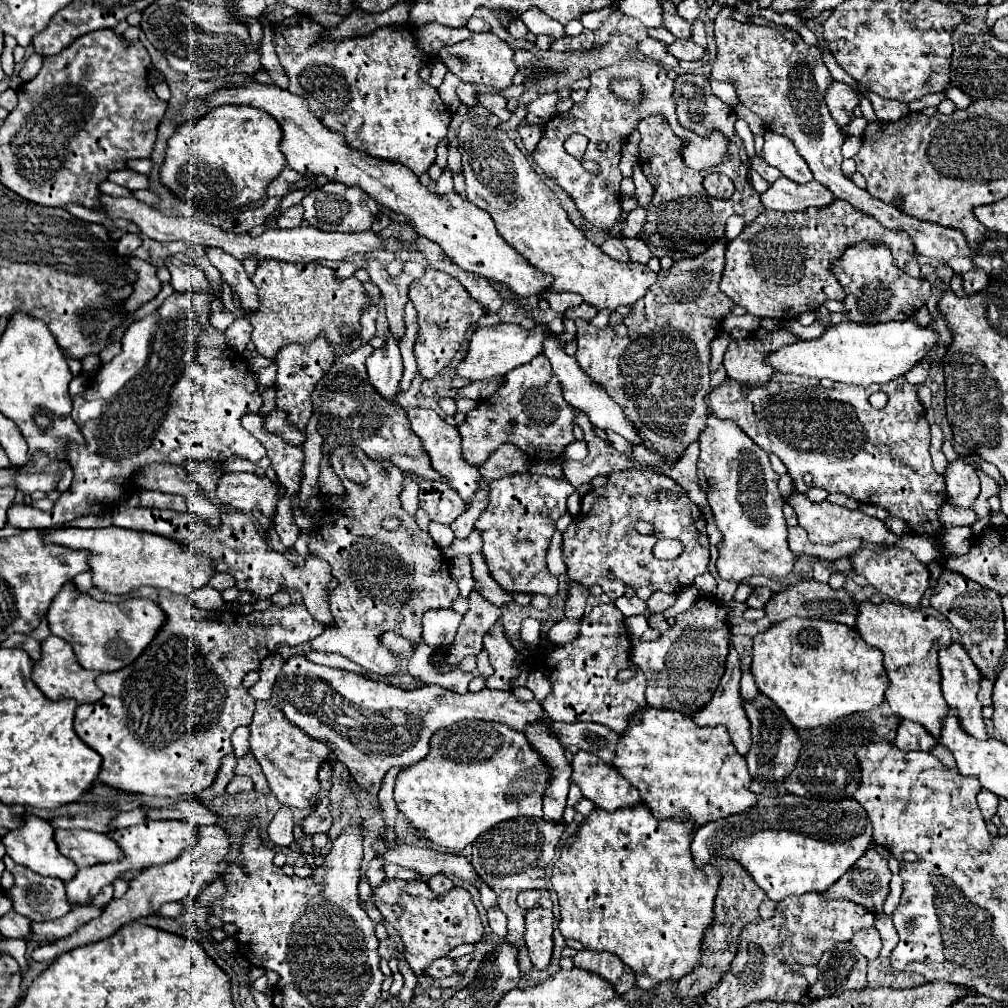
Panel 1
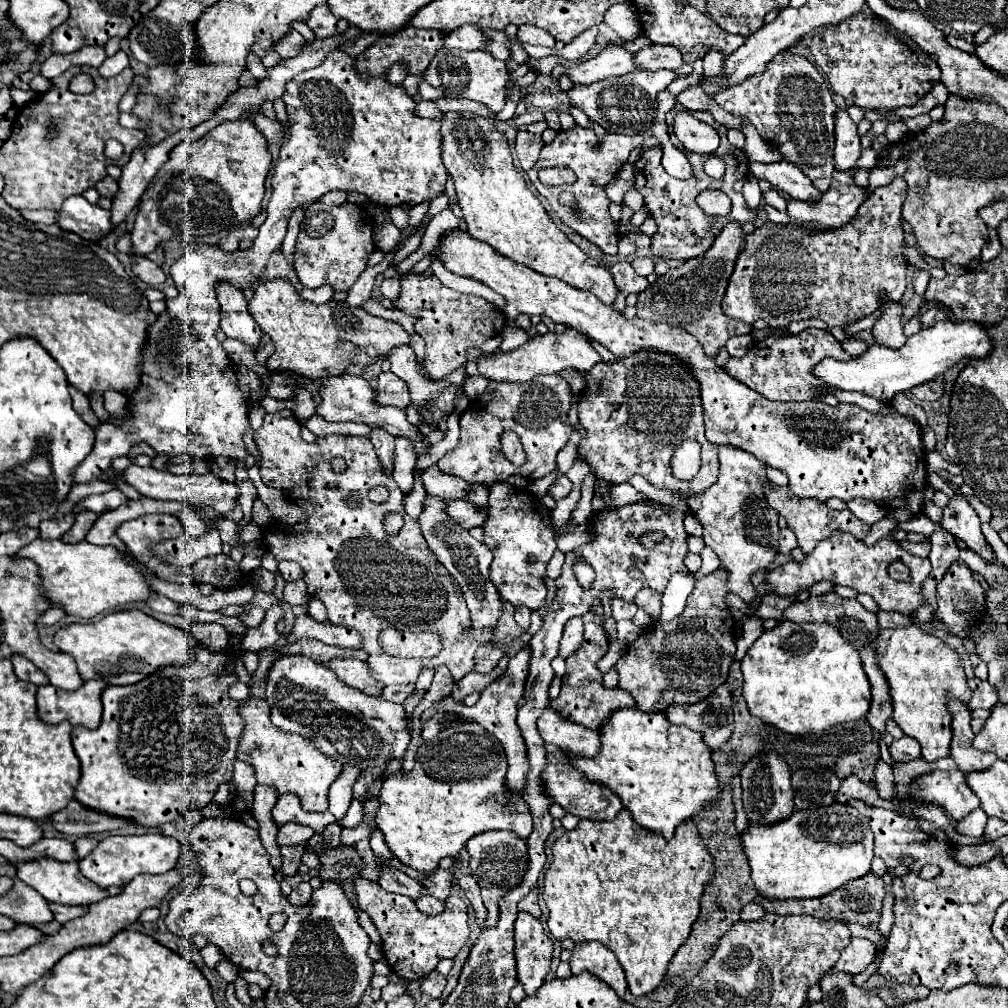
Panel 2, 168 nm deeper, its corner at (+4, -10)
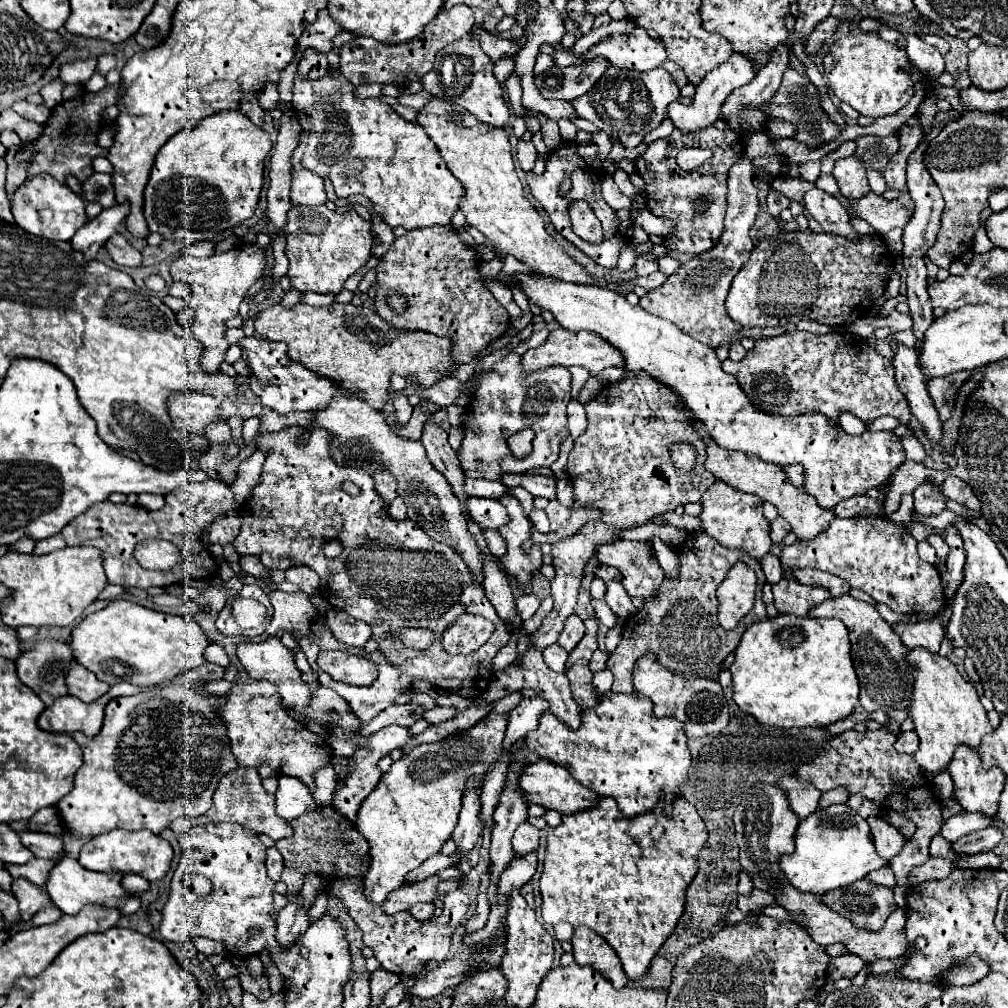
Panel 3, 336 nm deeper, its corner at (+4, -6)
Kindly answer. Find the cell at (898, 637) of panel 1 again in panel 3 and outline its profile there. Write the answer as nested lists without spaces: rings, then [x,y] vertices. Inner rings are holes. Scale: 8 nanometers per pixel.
[[[922,646],[912,648],[906,654],[906,662],[912,666],[914,676],[914,694],[908,714],[914,722],[914,732],[920,738],[920,748],[914,758],[926,772],[942,772],[950,764],[956,744],[964,742],[978,748],[982,736],[992,732],[992,726],[986,718],[984,706],[980,704],[976,688],[958,672],[954,662]]]

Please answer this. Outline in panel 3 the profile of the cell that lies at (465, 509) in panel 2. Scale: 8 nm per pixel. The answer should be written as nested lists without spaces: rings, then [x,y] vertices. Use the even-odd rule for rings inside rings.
[[[468,498],[466,508],[474,524],[480,528],[500,528],[508,522],[508,514],[498,500],[492,498]]]

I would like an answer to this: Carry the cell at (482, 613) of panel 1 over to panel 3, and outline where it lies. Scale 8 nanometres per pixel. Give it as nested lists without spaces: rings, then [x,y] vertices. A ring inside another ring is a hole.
[[[392,724],[392,726],[386,726],[386,728],[382,728],[380,732],[376,732],[376,734],[372,734],[370,738],[368,738],[368,742],[364,742],[360,748],[356,748],[356,752],[354,752],[354,756],[352,756],[352,760],[354,760],[354,764],[356,764],[356,770],[338,786],[338,790],[336,790],[336,794],[334,794],[334,806],[336,806],[336,810],[344,816],[344,818],[348,818],[350,822],[356,822],[356,814],[358,814],[358,810],[360,810],[360,804],[366,800],[366,796],[376,788],[376,784],[380,782],[380,770],[378,770],[378,760],[382,758],[382,756],[386,756],[386,754],[390,754],[394,748],[402,748],[408,740],[410,740],[410,730],[406,728],[406,726],[398,726],[398,724]]]

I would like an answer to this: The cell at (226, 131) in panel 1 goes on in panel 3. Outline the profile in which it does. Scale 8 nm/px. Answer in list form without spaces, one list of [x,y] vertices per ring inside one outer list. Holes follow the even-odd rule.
[[[224,110],[224,112],[218,112],[218,114],[212,114],[204,120],[198,122],[198,126],[190,128],[190,130],[180,130],[176,132],[156,154],[156,160],[154,160],[154,166],[150,170],[150,178],[148,178],[148,184],[146,184],[146,190],[144,190],[144,218],[148,222],[148,230],[150,232],[158,232],[164,240],[180,240],[184,238],[184,232],[186,230],[192,230],[194,234],[194,240],[212,240],[218,232],[224,232],[228,228],[234,228],[238,224],[242,224],[244,220],[248,220],[256,206],[258,206],[258,196],[260,196],[260,190],[262,190],[262,180],[264,180],[264,162],[266,162],[266,156],[270,154],[270,148],[272,148],[272,140],[270,140],[270,134],[266,130],[262,130],[260,126],[256,126],[254,122],[250,122],[240,110]]]

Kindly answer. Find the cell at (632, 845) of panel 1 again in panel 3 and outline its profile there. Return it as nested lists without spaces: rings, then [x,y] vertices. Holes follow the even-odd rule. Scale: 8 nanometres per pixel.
[[[676,796],[668,810],[660,804],[656,812],[644,812],[644,816],[636,818],[624,816],[612,798],[600,798],[600,804],[588,812],[562,816],[562,826],[548,828],[548,846],[540,876],[540,892],[544,900],[542,920],[552,926],[568,922],[574,928],[592,928],[616,950],[626,976],[630,980],[638,980],[648,974],[654,956],[684,914],[686,890],[698,872],[698,854],[706,840],[708,828],[684,796]],[[664,812],[672,812],[672,816],[664,816]],[[654,828],[662,828],[662,834],[652,836]]]

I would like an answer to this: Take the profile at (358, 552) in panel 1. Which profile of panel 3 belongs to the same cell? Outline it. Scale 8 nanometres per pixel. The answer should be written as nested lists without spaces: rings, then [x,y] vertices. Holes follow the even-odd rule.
[[[288,426],[280,432],[266,432],[256,436],[256,446],[266,448],[266,462],[262,470],[262,482],[254,488],[252,498],[242,504],[242,528],[238,538],[234,540],[234,546],[240,556],[254,554],[262,560],[266,568],[278,568],[286,570],[296,564],[304,564],[312,568],[320,576],[320,594],[322,598],[336,610],[344,610],[354,618],[362,618],[372,628],[372,638],[378,642],[378,650],[386,656],[388,664],[396,666],[398,670],[406,672],[412,682],[428,680],[434,686],[440,686],[448,692],[456,692],[462,696],[478,696],[486,690],[490,682],[490,662],[496,656],[496,652],[508,642],[510,632],[504,628],[504,622],[498,618],[496,610],[492,608],[490,600],[484,596],[484,588],[468,576],[468,570],[464,568],[460,556],[448,548],[444,542],[428,540],[428,534],[414,524],[412,520],[394,520],[386,512],[386,504],[380,498],[380,494],[374,488],[372,476],[362,468],[352,466],[338,466],[330,456],[330,440],[334,438],[332,432],[324,428],[316,428],[310,432],[308,440],[302,440],[304,428],[302,426]],[[342,480],[352,480],[356,486],[360,486],[360,496],[352,498],[340,490]],[[330,540],[340,540],[342,554],[336,558],[324,556],[324,546]],[[462,614],[476,614],[486,620],[490,620],[496,630],[490,636],[490,640],[468,656],[452,656],[444,652],[440,644],[434,644],[426,650],[410,650],[404,648],[398,642],[392,642],[386,638],[388,630],[396,630],[400,626],[422,626],[430,628],[436,638],[440,638],[450,624],[454,624]]]

